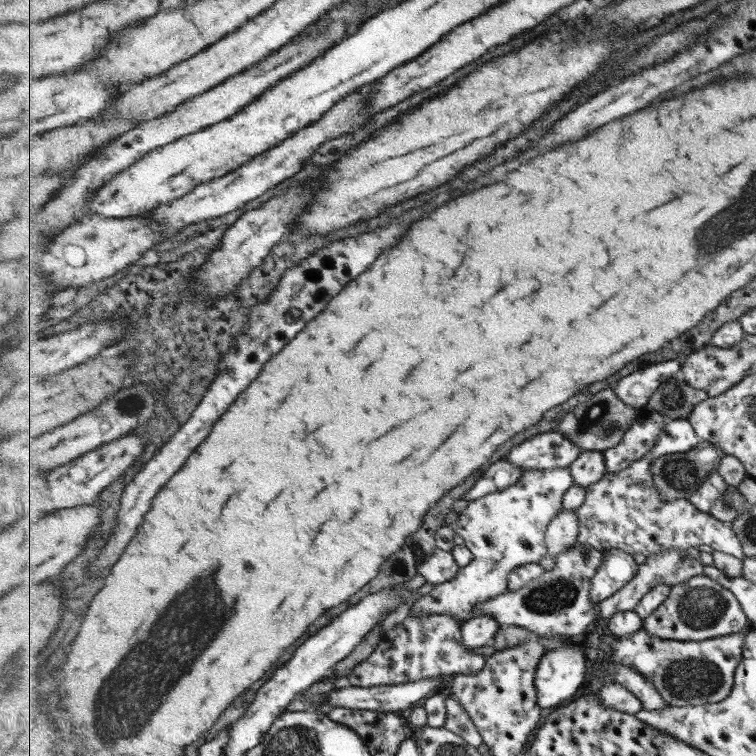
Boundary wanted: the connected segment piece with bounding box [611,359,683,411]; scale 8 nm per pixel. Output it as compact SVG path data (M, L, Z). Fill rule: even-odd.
M683 359L653 364L645 370L629 374L627 378L619 380L611 388L618 393L625 404L630 404L633 409L642 411L647 409L649 400L661 384L681 376L682 364Z

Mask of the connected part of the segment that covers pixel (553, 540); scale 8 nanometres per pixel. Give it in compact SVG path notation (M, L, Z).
M563 510L551 522L547 530L548 554L557 558L559 553L569 551L578 544L579 517L576 511Z

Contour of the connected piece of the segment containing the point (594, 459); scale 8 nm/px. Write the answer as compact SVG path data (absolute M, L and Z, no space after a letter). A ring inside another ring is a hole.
M583 451L570 466L577 486L587 488L600 482L607 474L603 451Z

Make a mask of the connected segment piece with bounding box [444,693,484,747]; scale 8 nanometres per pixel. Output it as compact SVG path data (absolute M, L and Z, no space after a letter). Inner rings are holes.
M447 693L446 704L448 717L444 727L451 729L451 732L459 733L459 736L467 740L471 746L477 747L479 744L483 744L484 738L481 732L467 709L461 705L460 699Z

